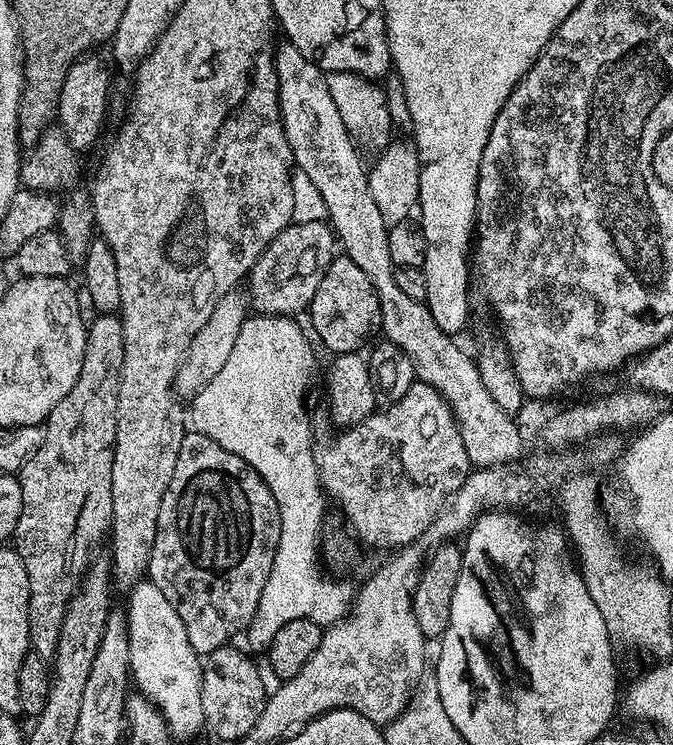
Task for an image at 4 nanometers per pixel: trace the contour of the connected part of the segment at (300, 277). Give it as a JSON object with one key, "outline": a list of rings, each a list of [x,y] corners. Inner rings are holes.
{"outline":[[[327,221],[288,224],[269,242],[246,277],[251,311],[261,316],[289,318],[299,317],[299,312],[307,313],[337,248],[335,233]]]}

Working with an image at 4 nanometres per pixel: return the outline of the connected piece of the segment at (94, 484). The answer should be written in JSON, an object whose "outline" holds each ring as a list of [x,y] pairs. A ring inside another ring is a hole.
{"outline":[[[97,315],[93,324],[87,325],[88,337],[82,358],[82,374],[78,382],[48,416],[43,425],[44,441],[19,470],[22,490],[22,514],[14,537],[16,553],[26,566],[26,578],[30,578],[30,642],[31,651],[39,656],[56,655],[58,638],[62,634],[62,622],[66,610],[76,593],[85,572],[90,567],[88,548],[105,539],[112,523],[112,463],[116,445],[116,415],[118,414],[118,390],[124,361],[124,327],[119,315]]]}

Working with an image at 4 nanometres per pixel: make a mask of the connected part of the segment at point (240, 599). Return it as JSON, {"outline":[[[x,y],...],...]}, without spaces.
{"outline":[[[195,430],[185,431],[182,438],[182,446],[178,450],[178,462],[174,466],[174,478],[170,478],[170,486],[162,498],[162,510],[158,510],[158,534],[154,534],[154,550],[150,550],[150,562],[148,563],[147,579],[151,580],[162,594],[178,610],[178,618],[186,626],[186,638],[190,638],[190,644],[194,650],[199,652],[201,657],[208,657],[214,650],[225,647],[229,643],[231,636],[238,637],[242,630],[246,629],[254,612],[258,609],[258,600],[262,595],[262,588],[266,585],[266,580],[270,575],[271,567],[274,563],[275,551],[278,550],[279,532],[282,529],[280,515],[278,514],[278,502],[274,502],[274,494],[262,482],[262,478],[238,454],[234,454],[231,448],[218,446],[214,438],[206,438],[206,434]]]}

